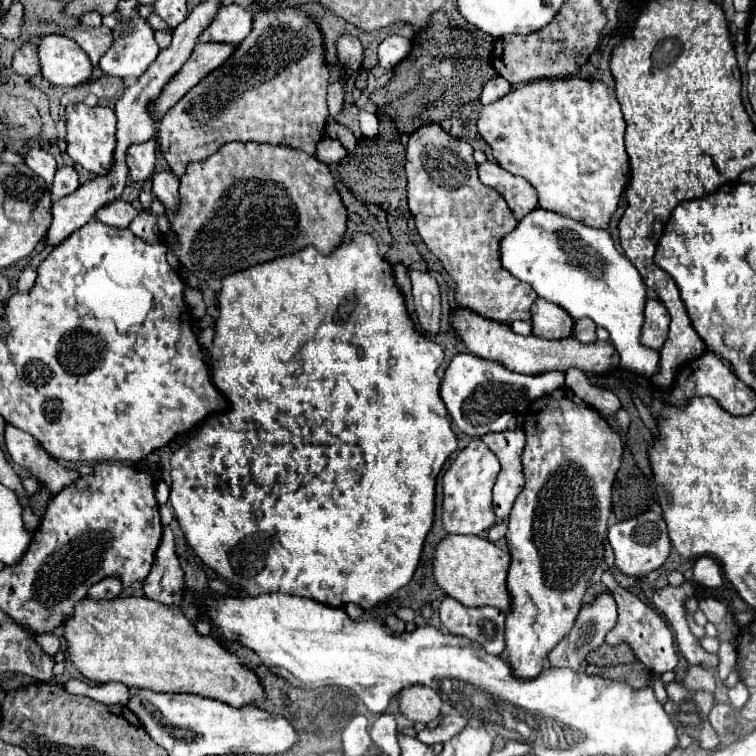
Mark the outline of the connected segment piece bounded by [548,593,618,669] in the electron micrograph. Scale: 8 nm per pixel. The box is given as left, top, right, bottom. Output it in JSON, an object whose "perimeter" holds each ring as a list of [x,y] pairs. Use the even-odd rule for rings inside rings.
{"perimeter":[[[602,593],[594,605],[584,605],[570,635],[550,651],[550,667],[580,669],[586,655],[604,643],[606,633],[616,625],[616,617],[618,613],[612,593]]]}

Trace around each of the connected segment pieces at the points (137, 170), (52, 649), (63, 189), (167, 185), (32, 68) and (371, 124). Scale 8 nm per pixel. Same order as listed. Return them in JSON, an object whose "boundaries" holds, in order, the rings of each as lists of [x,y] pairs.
{"boundaries":[[[[156,139],[144,141],[140,145],[130,145],[126,151],[126,161],[130,169],[132,181],[144,181],[154,173],[154,161],[156,161]]],[[[50,633],[50,635],[36,635],[34,639],[36,639],[38,647],[40,647],[42,651],[46,651],[48,655],[58,653],[58,649],[60,649],[60,645],[62,645],[62,641],[60,641],[58,637],[54,637],[52,633]]],[[[62,165],[62,167],[56,169],[54,181],[52,181],[52,195],[56,199],[74,193],[78,187],[80,187],[80,183],[78,183],[78,173],[76,173],[74,167]]],[[[160,171],[152,175],[152,193],[172,215],[178,213],[178,185],[180,181],[172,171]]],[[[22,45],[20,51],[16,51],[14,61],[12,61],[12,69],[14,73],[22,75],[22,77],[34,77],[40,73],[40,65],[38,65],[38,49],[34,45]]],[[[368,111],[360,113],[360,131],[364,139],[374,139],[378,135],[378,119],[374,113],[368,113]]]]}

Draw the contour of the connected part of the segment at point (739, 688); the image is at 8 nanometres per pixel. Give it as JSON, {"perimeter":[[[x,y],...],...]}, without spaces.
{"perimeter":[[[736,683],[732,689],[728,689],[728,701],[732,707],[740,709],[748,701],[748,689],[744,683]]]}

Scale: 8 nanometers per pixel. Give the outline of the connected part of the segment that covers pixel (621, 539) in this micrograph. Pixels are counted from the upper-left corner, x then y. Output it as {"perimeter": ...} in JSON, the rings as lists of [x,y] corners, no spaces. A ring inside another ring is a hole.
{"perimeter":[[[646,511],[646,513],[638,515],[638,517],[618,521],[616,525],[612,525],[608,529],[608,539],[610,539],[610,545],[614,549],[616,567],[624,575],[630,575],[630,577],[648,575],[650,571],[658,569],[666,561],[666,557],[670,553],[670,539],[668,539],[666,523],[654,511]]]}

